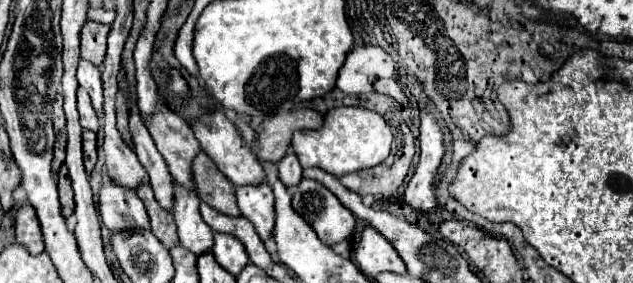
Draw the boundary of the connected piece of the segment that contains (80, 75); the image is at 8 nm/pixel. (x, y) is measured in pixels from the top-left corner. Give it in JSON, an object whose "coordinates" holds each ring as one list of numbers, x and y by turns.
{"coordinates":[[81,58,79,66,77,66,77,80,79,80,79,86,83,86,87,90,87,94,91,96,93,108,97,110,97,114,101,118,103,116,103,84,101,84,99,66,91,66,91,62]]}

